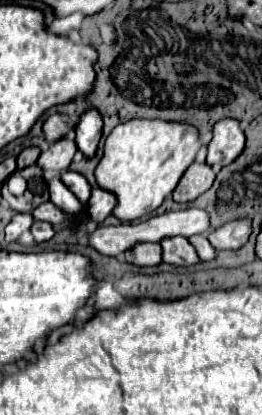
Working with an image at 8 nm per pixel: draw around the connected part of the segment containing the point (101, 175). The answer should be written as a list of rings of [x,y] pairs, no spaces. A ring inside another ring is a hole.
[[[135,119],[117,125],[105,139],[103,157],[95,167],[95,181],[101,189],[117,197],[113,215],[119,221],[133,221],[155,211],[177,187],[179,179],[199,151],[197,129],[191,125]]]

